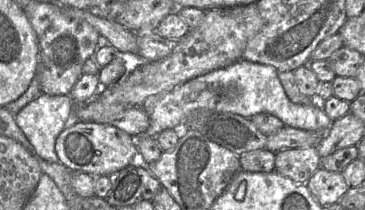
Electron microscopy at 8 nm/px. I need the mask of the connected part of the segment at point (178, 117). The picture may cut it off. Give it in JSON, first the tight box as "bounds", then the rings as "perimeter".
{"bounds":[140,59,334,137],"perimeter":[[[241,59],[229,66],[188,80],[169,92],[151,96],[140,106],[148,113],[150,120],[144,136],[157,137],[166,129],[176,129],[180,132],[188,116],[198,109],[233,113],[246,118],[258,113],[269,113],[282,120],[285,126],[327,132],[334,121],[326,115],[319,100],[316,99],[309,105],[293,103],[280,82],[278,72],[271,65]]]}

